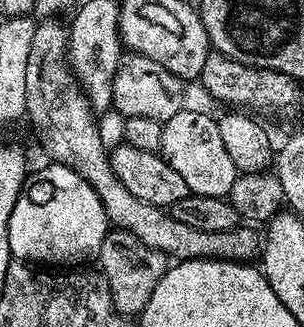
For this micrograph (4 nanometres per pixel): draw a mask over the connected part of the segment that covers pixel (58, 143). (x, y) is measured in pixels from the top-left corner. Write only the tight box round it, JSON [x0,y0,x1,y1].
[26,17,262,262]

